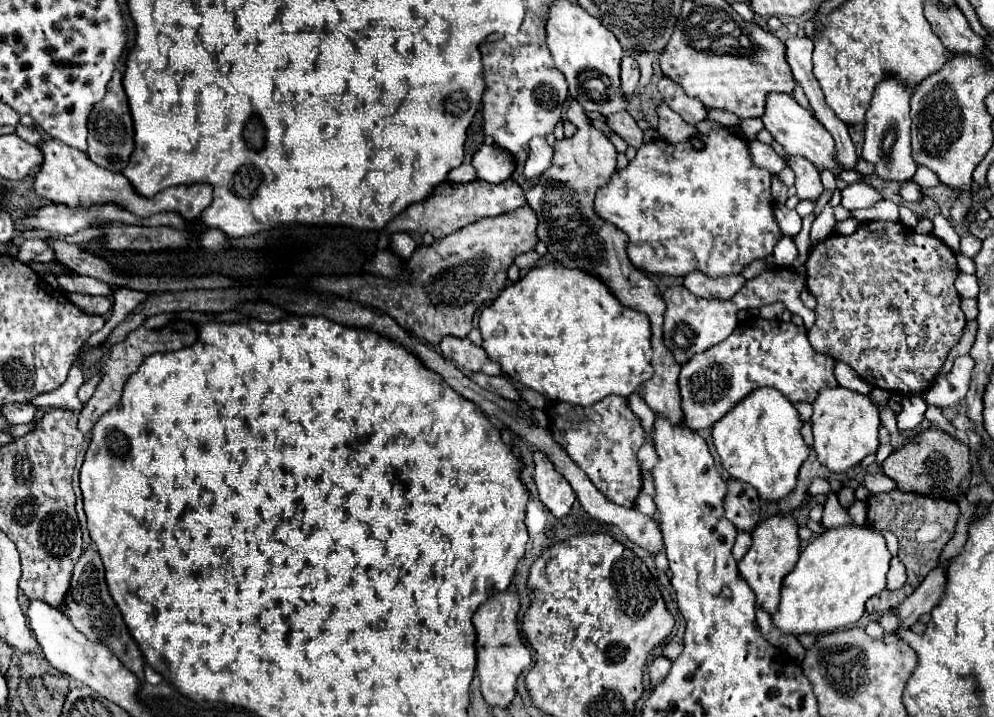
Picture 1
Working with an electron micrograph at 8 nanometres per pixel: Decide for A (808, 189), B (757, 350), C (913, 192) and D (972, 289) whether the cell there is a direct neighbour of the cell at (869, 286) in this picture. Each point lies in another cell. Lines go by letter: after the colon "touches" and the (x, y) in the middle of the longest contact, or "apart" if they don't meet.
A: apart
B: touches (817, 350)
C: apart
D: touches (956, 287)

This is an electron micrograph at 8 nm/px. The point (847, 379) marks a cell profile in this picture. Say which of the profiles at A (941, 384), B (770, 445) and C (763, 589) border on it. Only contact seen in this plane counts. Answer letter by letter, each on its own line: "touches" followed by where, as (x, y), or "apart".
A: apart
B: apart
C: apart

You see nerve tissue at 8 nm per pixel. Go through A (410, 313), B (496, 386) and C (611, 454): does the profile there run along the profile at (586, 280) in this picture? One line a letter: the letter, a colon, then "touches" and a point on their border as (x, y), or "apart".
A: touches (499, 294)
B: touches (509, 378)
C: touches (589, 404)

